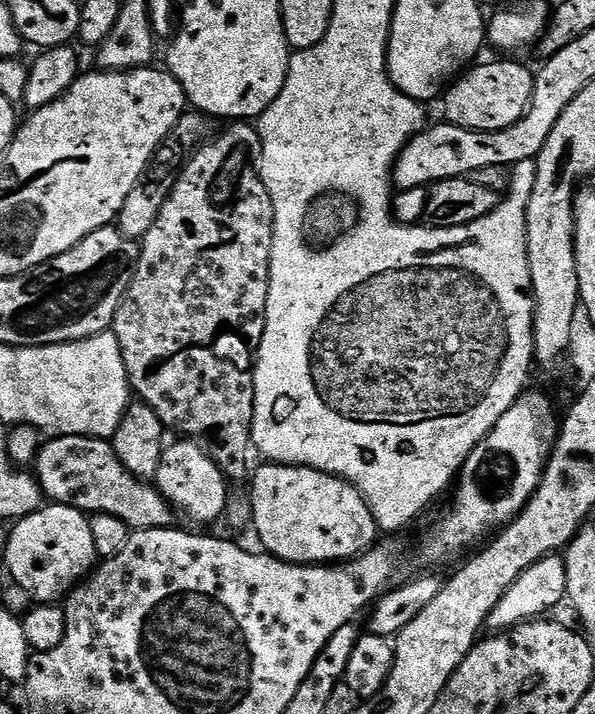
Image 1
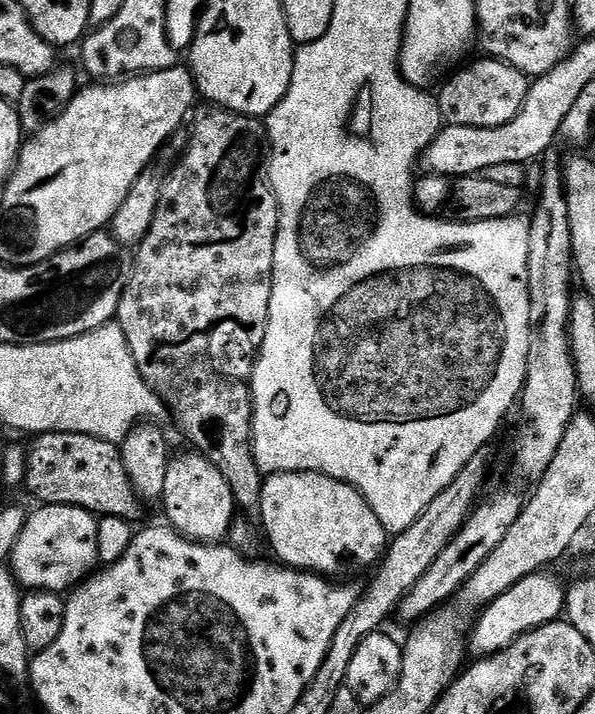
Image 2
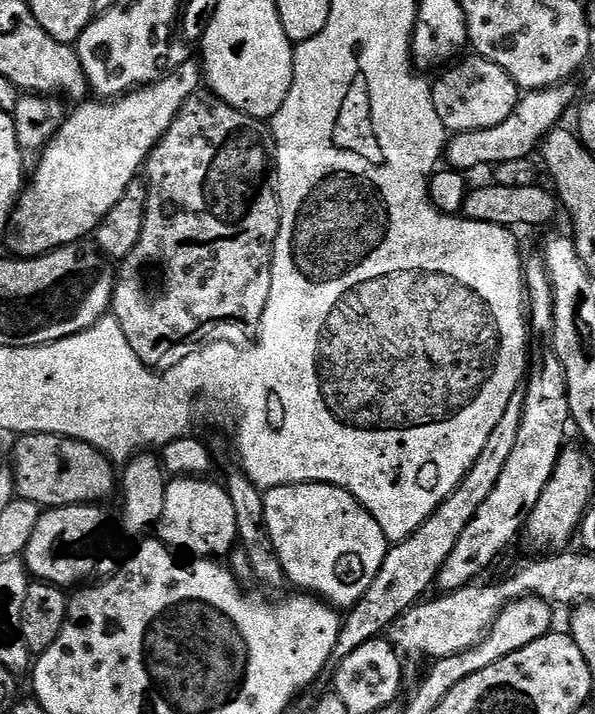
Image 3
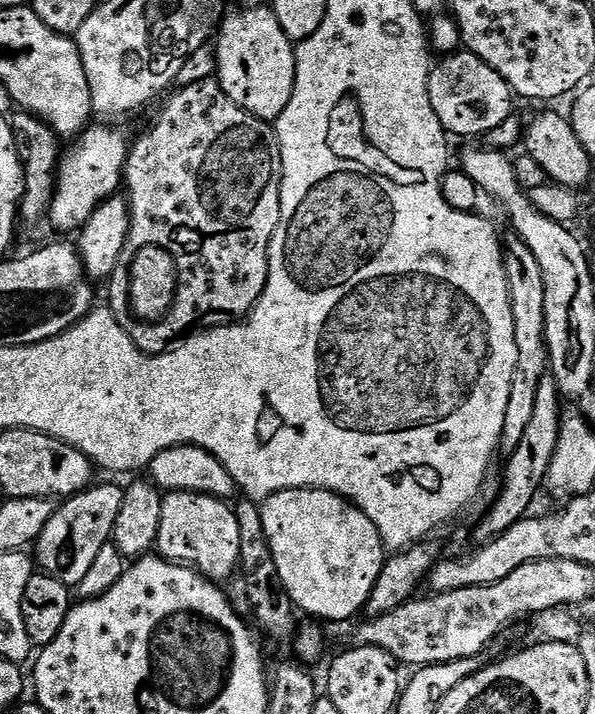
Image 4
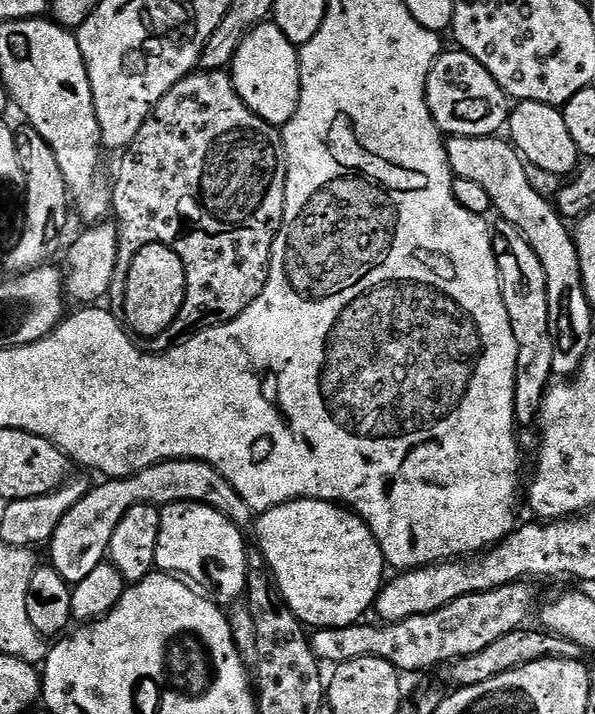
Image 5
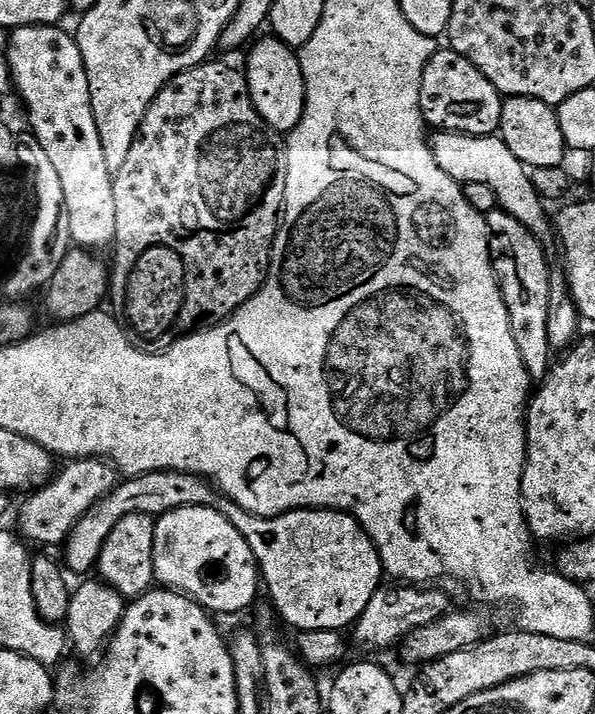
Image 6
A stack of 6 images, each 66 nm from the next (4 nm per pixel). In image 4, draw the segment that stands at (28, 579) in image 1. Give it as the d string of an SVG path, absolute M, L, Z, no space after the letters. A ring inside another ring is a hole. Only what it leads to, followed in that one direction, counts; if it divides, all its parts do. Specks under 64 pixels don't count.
M100 484L85 492L65 499L64 504L53 511L50 522L42 530L34 545L34 560L47 575L58 578L63 584L79 586L86 578L98 552L109 544L112 531L118 522L118 512L124 502L124 488L116 484Z

